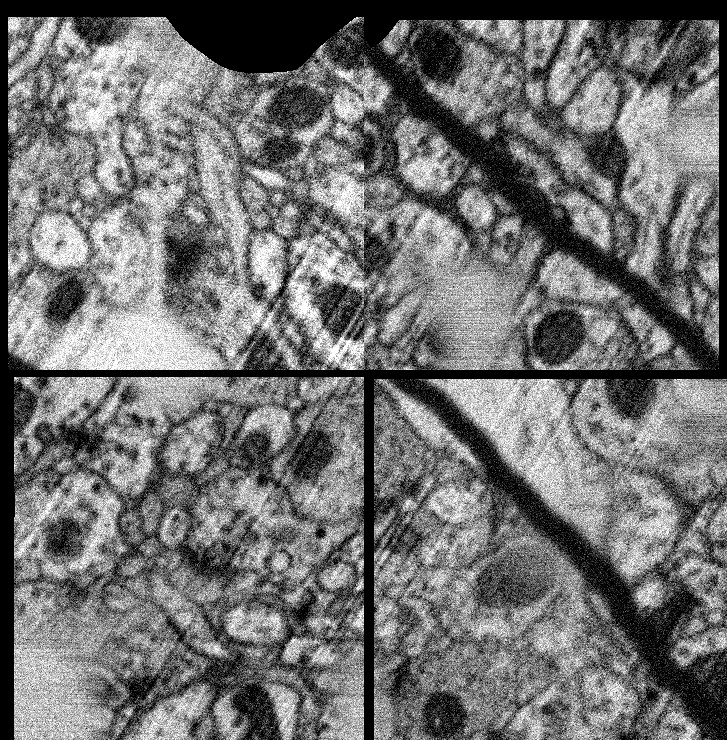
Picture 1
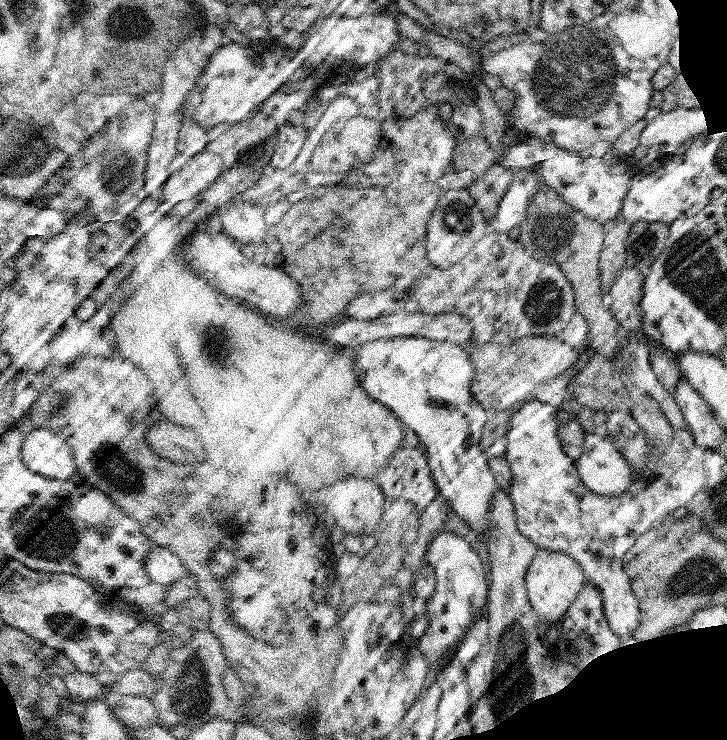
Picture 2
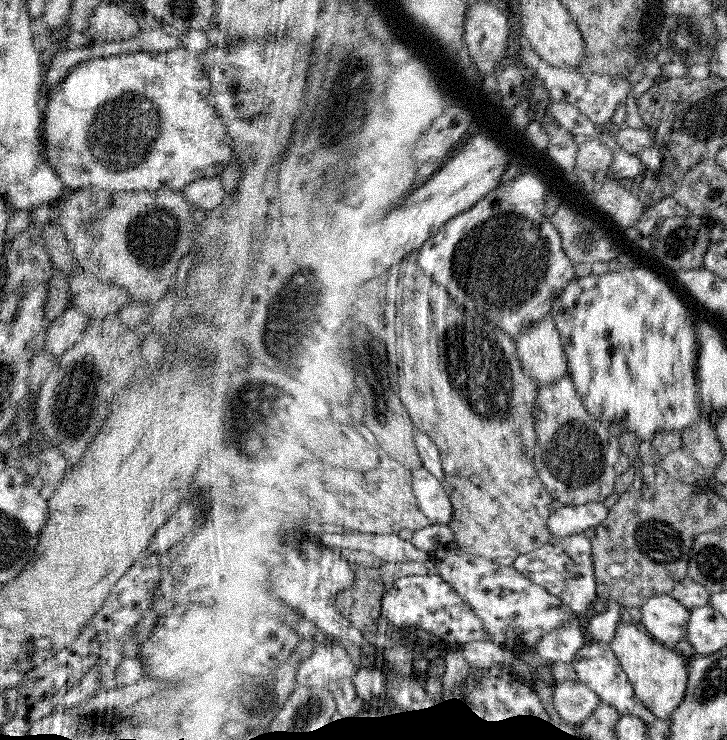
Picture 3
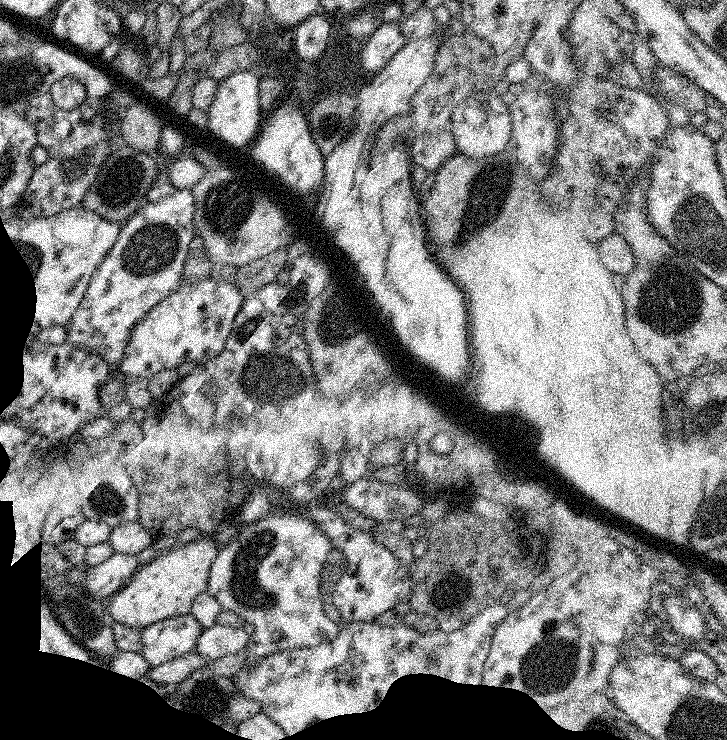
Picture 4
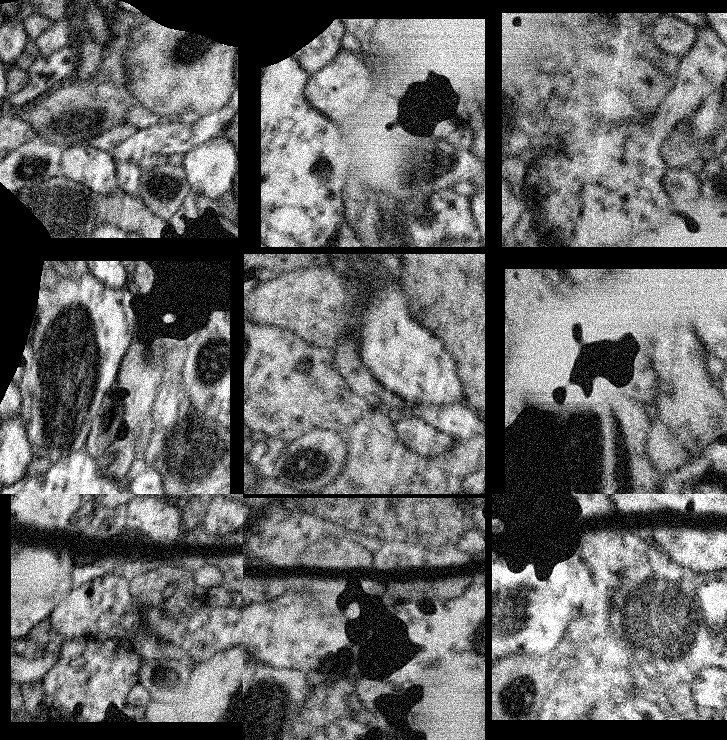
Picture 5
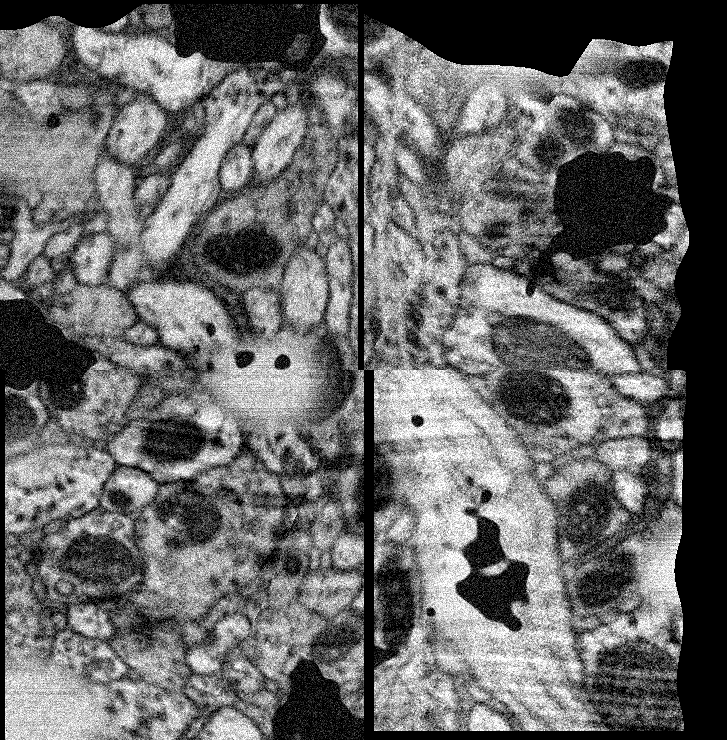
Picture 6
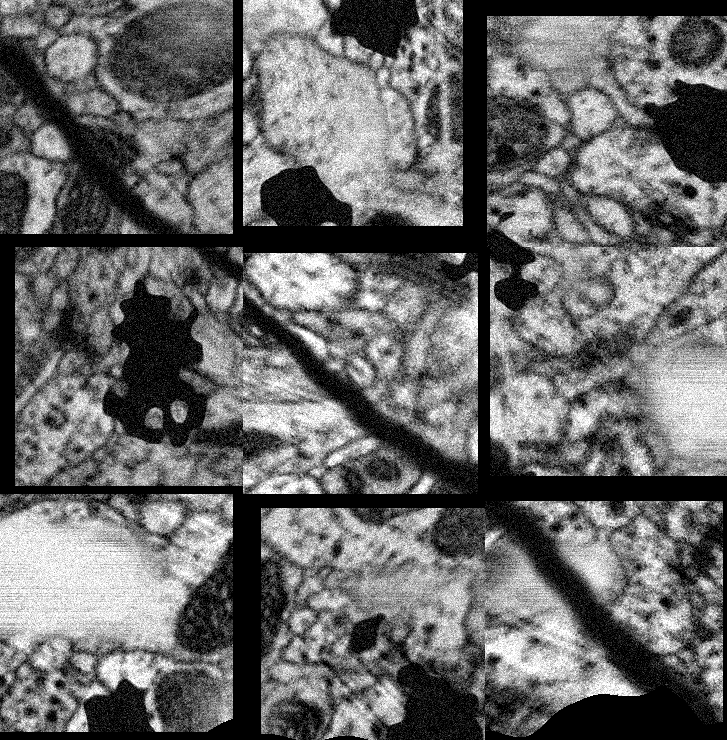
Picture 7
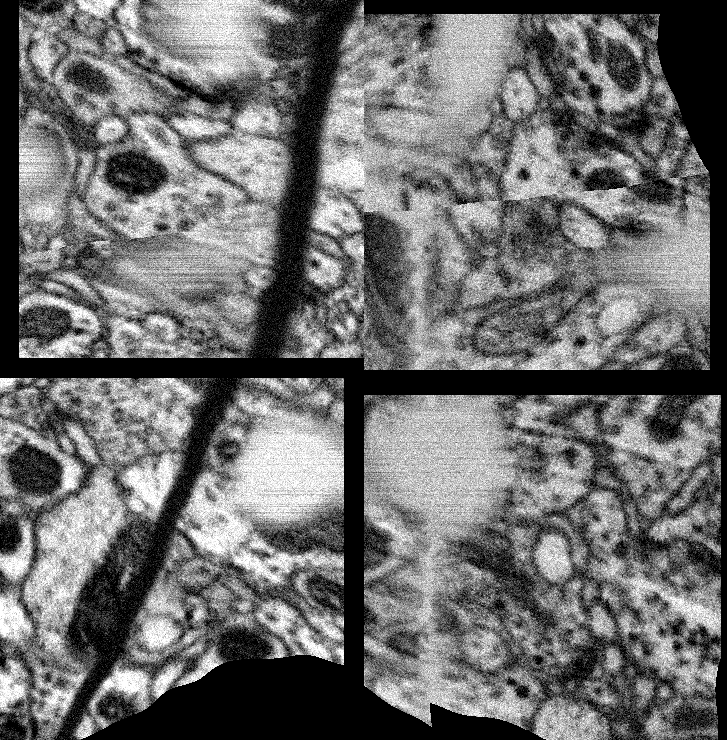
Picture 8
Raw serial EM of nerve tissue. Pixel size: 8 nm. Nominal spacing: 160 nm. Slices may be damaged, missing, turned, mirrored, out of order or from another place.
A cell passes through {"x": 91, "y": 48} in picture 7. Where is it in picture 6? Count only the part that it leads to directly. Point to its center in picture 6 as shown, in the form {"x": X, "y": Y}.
{"x": 92, "y": 255}

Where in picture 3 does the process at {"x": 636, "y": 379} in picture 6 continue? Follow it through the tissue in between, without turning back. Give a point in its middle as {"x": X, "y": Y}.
{"x": 6, "y": 85}

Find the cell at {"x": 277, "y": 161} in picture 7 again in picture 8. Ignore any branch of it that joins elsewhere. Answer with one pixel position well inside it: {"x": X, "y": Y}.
{"x": 262, "y": 166}

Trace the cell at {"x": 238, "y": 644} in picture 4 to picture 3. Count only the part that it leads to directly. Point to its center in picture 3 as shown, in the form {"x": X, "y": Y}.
{"x": 573, "y": 700}

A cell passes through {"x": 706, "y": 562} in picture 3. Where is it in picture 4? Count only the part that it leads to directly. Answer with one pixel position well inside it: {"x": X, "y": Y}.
{"x": 106, "y": 494}

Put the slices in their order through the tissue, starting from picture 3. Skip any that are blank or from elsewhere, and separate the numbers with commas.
3, 6, 4, 1, 2, 5, 8, 7

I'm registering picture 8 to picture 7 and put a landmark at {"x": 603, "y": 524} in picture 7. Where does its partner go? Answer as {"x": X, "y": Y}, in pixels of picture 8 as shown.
{"x": 529, "y": 535}

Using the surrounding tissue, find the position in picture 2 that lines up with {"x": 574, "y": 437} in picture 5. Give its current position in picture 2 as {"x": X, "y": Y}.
{"x": 222, "y": 365}

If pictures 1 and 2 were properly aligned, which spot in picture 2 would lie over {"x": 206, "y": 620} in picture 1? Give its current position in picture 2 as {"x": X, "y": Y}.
{"x": 401, "y": 29}

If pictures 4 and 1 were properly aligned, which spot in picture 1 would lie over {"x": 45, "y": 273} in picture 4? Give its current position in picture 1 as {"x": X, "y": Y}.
{"x": 41, "y": 414}

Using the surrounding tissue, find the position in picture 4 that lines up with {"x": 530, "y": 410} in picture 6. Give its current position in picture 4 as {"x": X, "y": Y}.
{"x": 652, "y": 325}

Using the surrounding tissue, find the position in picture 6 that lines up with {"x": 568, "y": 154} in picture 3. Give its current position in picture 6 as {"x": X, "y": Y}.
{"x": 59, "y": 278}

